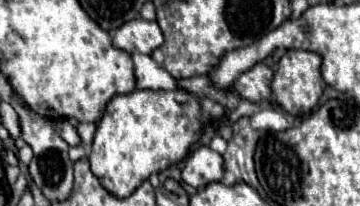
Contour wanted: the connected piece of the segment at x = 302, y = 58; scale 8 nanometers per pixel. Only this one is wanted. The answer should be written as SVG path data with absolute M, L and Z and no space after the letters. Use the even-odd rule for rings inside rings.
M288 50L280 62L278 62L278 70L274 74L272 80L272 92L274 92L274 100L292 116L304 116L306 112L312 112L322 96L324 90L324 80L320 76L320 66L322 66L322 58L316 52L308 52L308 50Z

